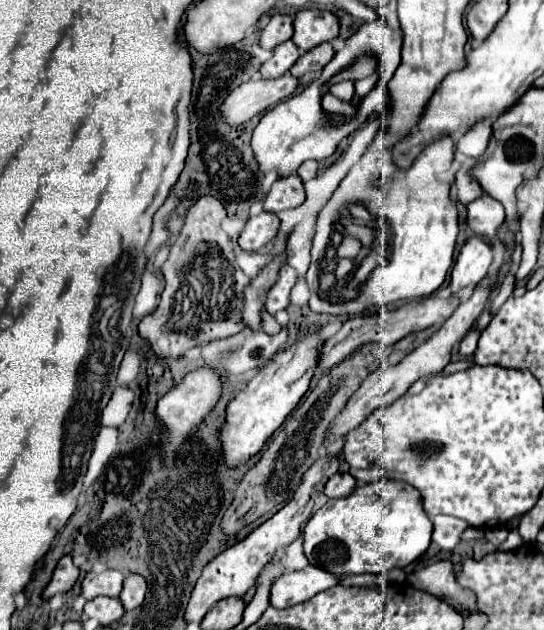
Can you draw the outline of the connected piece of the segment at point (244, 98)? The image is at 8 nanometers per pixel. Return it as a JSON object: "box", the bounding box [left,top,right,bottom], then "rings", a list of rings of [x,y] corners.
{"box":[221,73,301,125],"rings":[[[285,73],[283,77],[277,77],[277,79],[243,83],[241,87],[229,93],[225,103],[221,105],[221,113],[225,115],[225,119],[229,119],[229,123],[241,125],[251,117],[291,97],[299,85],[301,85],[301,79],[293,77],[291,73]]]}

